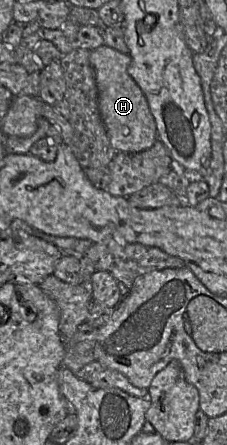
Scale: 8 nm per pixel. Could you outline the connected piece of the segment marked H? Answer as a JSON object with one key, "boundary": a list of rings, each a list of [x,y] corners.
{"boundary":[[[103,45],[91,51],[90,63],[95,70],[99,111],[112,147],[128,153],[152,147],[158,140],[156,122],[143,91],[128,73],[130,55]]]}

